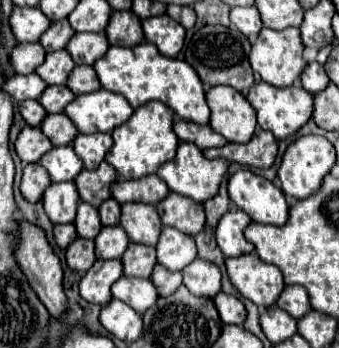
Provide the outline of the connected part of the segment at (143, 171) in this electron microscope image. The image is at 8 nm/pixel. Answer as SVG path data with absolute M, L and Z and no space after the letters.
M152 100L140 108L134 110L134 114L120 124L118 128L112 130L114 144L106 154L106 162L114 166L118 176L132 180L132 178L142 178L148 174L154 174L164 162L172 160L176 156L178 148L178 138L172 130L174 124L174 112L166 108L162 102Z

